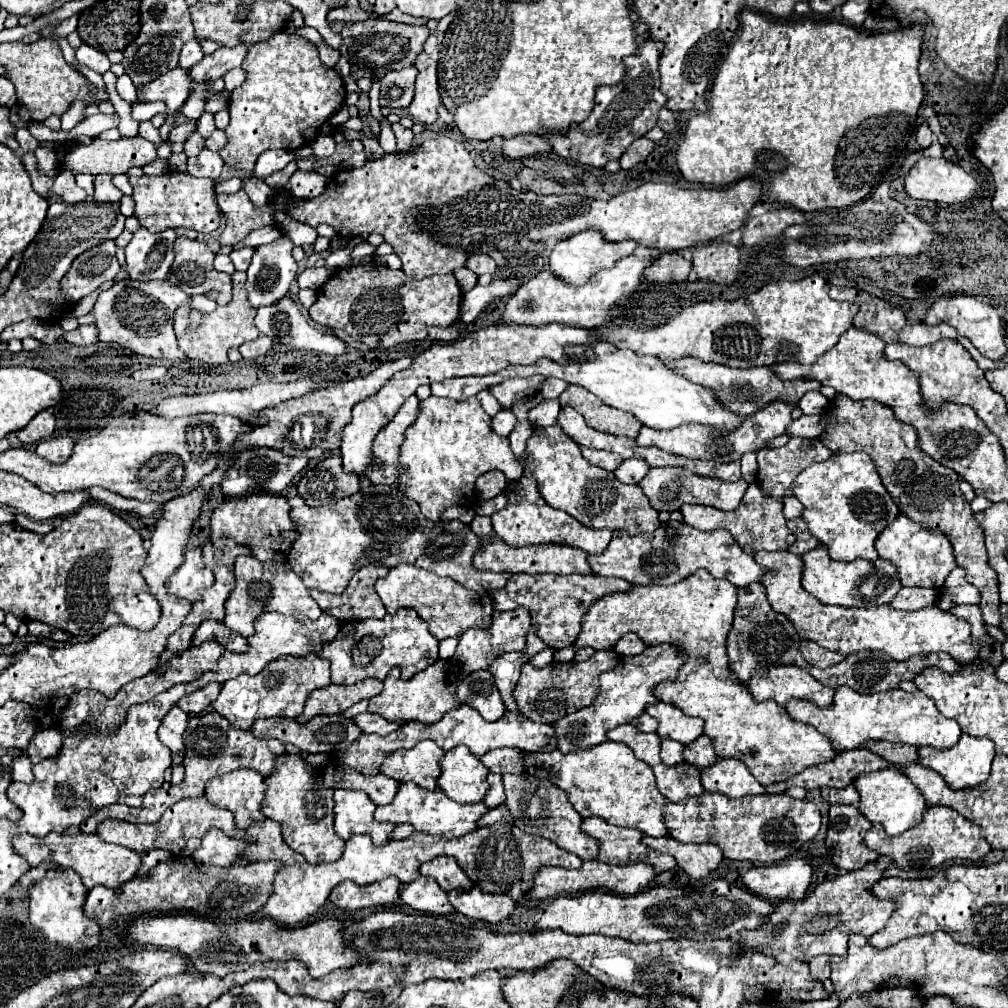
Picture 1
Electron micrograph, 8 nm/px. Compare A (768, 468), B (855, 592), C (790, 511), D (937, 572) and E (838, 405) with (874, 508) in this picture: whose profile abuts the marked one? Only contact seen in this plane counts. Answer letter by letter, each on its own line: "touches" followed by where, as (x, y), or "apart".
A: touches (808, 467)
B: touches (843, 560)
C: touches (801, 503)
D: touches (882, 531)
E: touches (877, 473)

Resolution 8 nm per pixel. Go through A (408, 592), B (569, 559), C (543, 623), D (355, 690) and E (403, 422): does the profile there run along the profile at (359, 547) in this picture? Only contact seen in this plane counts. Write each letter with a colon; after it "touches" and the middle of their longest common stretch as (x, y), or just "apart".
A: touches (442, 576)
B: touches (487, 569)
C: touches (503, 586)
D: apart
E: touches (384, 484)

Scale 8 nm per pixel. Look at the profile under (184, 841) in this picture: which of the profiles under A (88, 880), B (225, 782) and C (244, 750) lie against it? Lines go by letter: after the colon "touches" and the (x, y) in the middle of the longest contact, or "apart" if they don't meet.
A: touches (116, 844)
B: touches (225, 809)
C: touches (148, 823)

